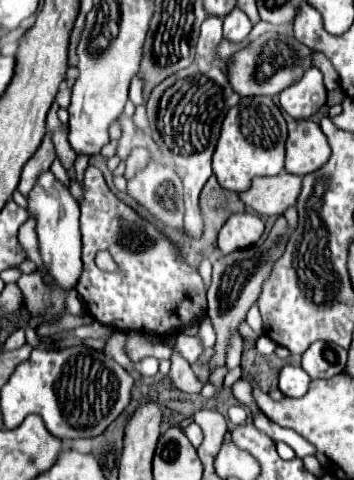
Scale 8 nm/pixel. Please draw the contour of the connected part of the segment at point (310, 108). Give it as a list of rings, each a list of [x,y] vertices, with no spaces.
[[[310,68],[304,76],[290,88],[280,92],[280,106],[296,120],[310,118],[326,104],[326,88],[322,82],[322,72]]]

